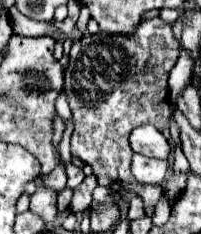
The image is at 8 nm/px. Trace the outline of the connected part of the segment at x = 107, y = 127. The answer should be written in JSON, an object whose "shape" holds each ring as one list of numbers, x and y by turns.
{"shape":[[156,17,146,19,138,25,132,37,122,35,88,35,78,39,72,45,70,61,64,71,64,83,68,93,68,103,74,117,74,133,72,133,72,155,78,155,86,165,94,169,94,177,98,185,108,187,112,181,119,180,122,189,132,191,139,195,144,202,145,213,152,217,154,207,160,200,164,190,160,185,142,185,131,174,131,158,133,151,129,144,129,137,134,127,150,123,156,125,160,131,168,127,170,119,170,101,168,101,168,75,170,69,178,61,178,39,172,33,172,23]]}

